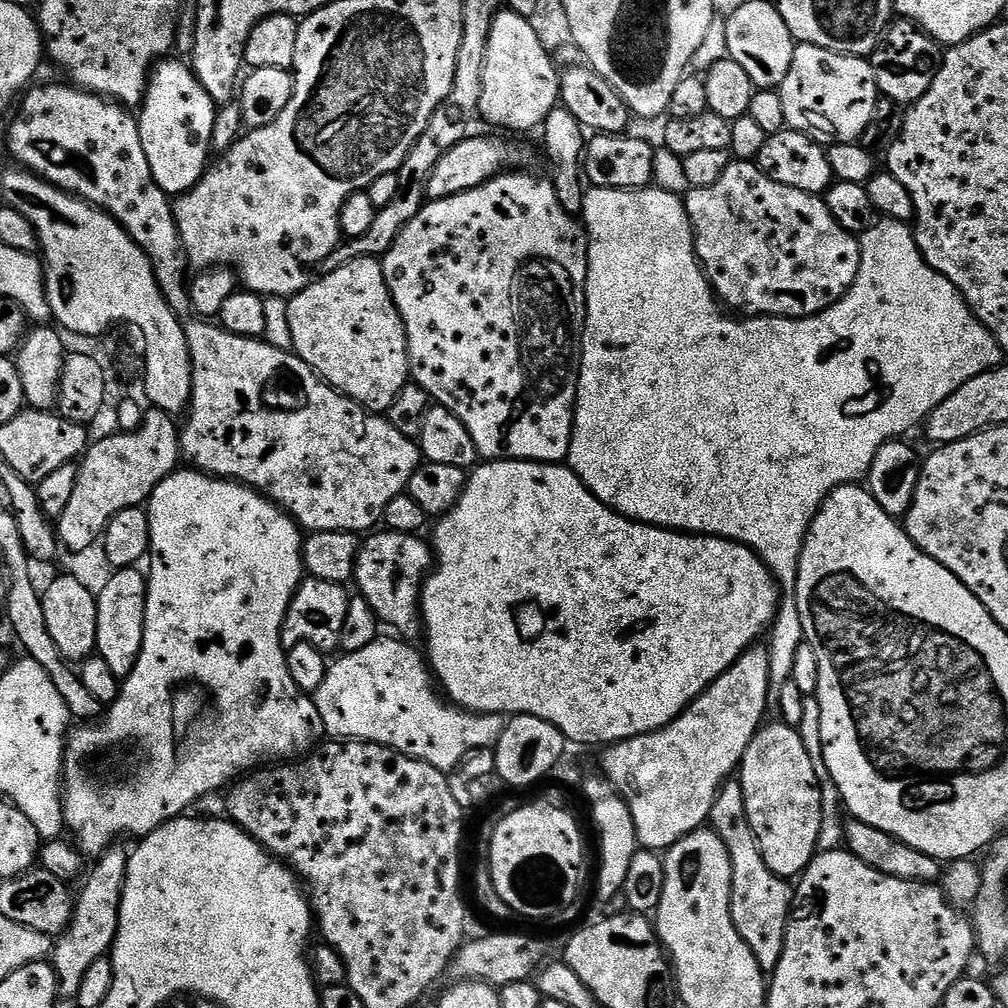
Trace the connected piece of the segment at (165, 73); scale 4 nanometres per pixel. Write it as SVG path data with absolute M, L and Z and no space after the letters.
M165 58L153 67L148 78L148 91L144 93L144 102L138 112L138 123L140 125L140 137L142 138L142 150L146 150L146 162L150 162L150 174L154 174L154 182L158 182L158 186L168 195L169 198L175 198L189 192L198 181L204 177L206 169L209 167L208 152L213 151L212 135L214 134L214 122L216 121L216 113L218 106L210 98L210 94L206 94L206 90L202 86L202 82L198 82L195 72L187 63L184 64L180 60L172 60L173 58Z

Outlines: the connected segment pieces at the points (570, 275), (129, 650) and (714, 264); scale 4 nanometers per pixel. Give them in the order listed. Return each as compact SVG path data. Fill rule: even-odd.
M525 170L501 174L490 182L450 198L425 203L421 212L398 234L394 246L382 258L390 294L400 311L408 335L408 367L411 379L439 407L450 410L470 430L474 446L485 461L532 460L536 464L567 461L572 441L572 417L576 414L576 391L580 377L580 344L588 313L588 229L573 213L562 210L556 185L544 176L531 176Z
M139 567L115 569L107 587L95 596L98 610L95 655L100 656L102 662L107 662L110 671L121 678L129 676L134 670L144 645L148 578L143 571L140 571Z
M736 160L728 165L728 168L714 182L714 186L705 188L693 188L683 197L684 209L692 223L692 230L696 233L696 256L700 260L700 267L712 285L712 291L729 309L748 316L816 316L819 312L825 312L832 304L836 304L850 290L850 286L856 280L860 269L860 241L852 233L846 231L842 225L830 214L827 203L820 196L812 196L802 190L794 190L794 186L782 186L782 182L774 182L755 163L747 160Z

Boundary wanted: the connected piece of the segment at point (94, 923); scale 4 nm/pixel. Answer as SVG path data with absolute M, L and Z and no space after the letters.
M113 846L104 851L102 855L95 857L94 863L96 864L92 868L92 873L89 874L88 877L84 880L84 885L81 886L80 892L78 888L78 895L74 900L74 907L72 910L72 920L68 924L68 929L63 932L59 936L59 938L55 941L54 947L52 949L52 954L50 957L50 963L53 968L56 970L56 977L58 978L58 982L60 983L60 996L66 998L75 998L78 994L80 987L82 986L82 978L86 978L86 970L90 970L90 966L93 965L94 962L98 962L99 960L105 959L112 951L112 943L116 940L116 932L120 929L120 907L122 906L122 898L124 897L124 890L128 882L128 857L130 855L129 849L120 848L121 846Z

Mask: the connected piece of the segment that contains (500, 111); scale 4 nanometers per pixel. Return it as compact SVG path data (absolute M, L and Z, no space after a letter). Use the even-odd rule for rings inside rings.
M507 10L497 12L486 50L486 66L482 74L480 116L488 119L492 124L497 124L500 128L509 128L512 132L528 132L531 128L539 129L545 118L561 103L561 69L556 68L547 46L544 45L543 38L536 33L536 28L532 23L533 21L527 16L519 16Z

